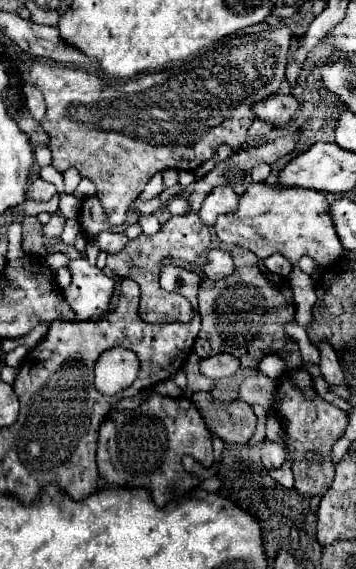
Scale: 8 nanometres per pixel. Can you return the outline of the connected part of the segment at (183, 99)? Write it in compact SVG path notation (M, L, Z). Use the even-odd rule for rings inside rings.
M283 26L267 32L223 38L185 62L125 80L121 82L121 118L119 114L115 114L115 110L107 108L107 104L117 92L117 86L109 84L97 74L89 74L85 70L75 70L69 66L53 68L37 62L25 68L21 76L23 82L37 86L45 96L47 114L43 116L41 126L51 140L49 148L53 152L53 166L59 172L65 172L67 168L77 168L81 176L89 178L97 186L97 196L105 208L111 226L117 228L125 224L131 202L143 192L145 184L153 178L153 174L165 168L183 168L193 172L201 164L211 160L217 146L221 144L231 144L231 148L235 150L241 148L241 144L247 140L247 130L257 118L253 114L253 106L259 100L273 96L285 78L291 36L293 32Z

